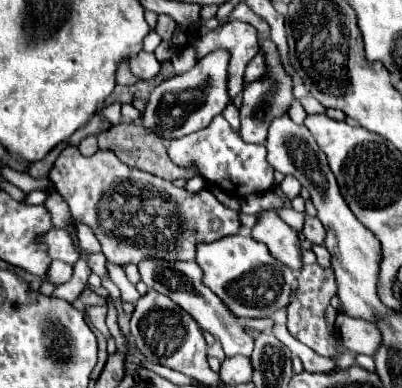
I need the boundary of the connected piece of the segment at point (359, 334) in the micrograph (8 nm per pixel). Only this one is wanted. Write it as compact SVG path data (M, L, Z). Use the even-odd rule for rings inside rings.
M338 314L336 328L338 328L340 344L354 354L372 356L374 350L378 348L378 342L380 342L378 328L374 324L362 320L362 318L358 320L358 318Z

